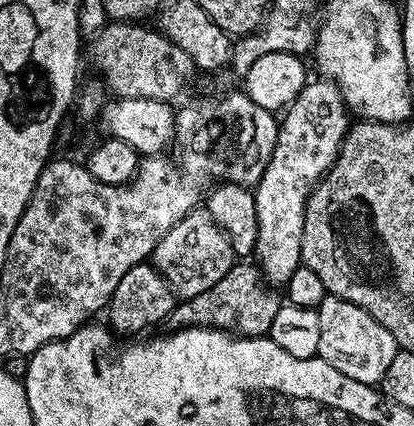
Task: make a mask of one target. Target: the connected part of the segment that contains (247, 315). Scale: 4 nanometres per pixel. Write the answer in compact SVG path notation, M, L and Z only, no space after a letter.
M234 263L230 271L214 287L202 291L199 295L183 298L172 308L172 314L168 316L167 324L173 330L178 329L220 329L223 333L230 333L238 337L267 337L272 332L274 315L278 315L282 304L282 297L276 293L269 282L265 281L263 273L252 263Z

